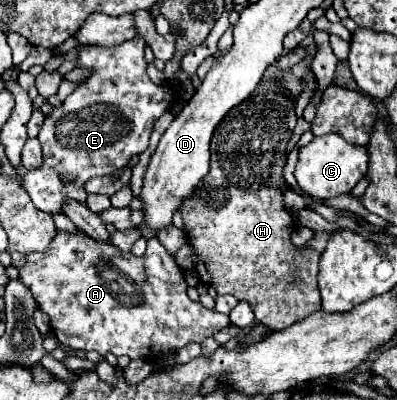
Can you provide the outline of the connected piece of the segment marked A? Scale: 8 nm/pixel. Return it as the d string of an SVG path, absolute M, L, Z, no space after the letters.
M57 232L47 252L27 254L25 266L19 268L19 280L33 292L39 310L49 316L51 332L63 346L83 352L95 350L101 356L113 352L117 356L155 360L161 350L169 352L183 348L187 342L201 342L231 324L227 314L207 310L187 296L189 286L175 258L167 254L157 238L149 238L147 252L137 258L131 252L117 250L109 242L97 242L85 232Z

